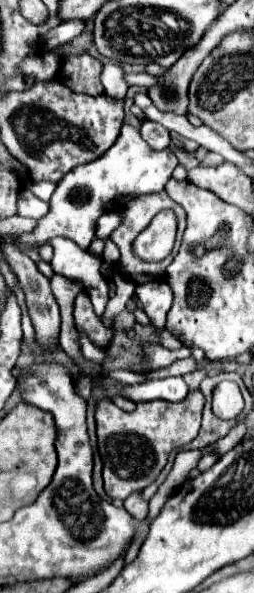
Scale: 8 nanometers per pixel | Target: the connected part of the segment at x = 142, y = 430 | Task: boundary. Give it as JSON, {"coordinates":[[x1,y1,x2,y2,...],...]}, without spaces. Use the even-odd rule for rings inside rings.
{"coordinates":[[199,390,189,392,181,402,151,400,139,402,133,412,119,410,109,398,97,404,97,438,99,454,103,458,103,480,109,498,125,500,133,492,141,492,145,486,155,482,161,474,167,458,179,446,195,440,201,428,201,410,205,398]]}

